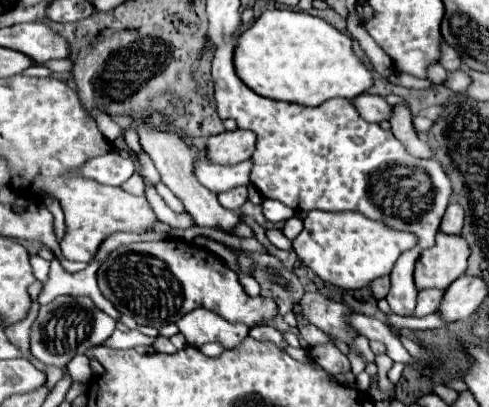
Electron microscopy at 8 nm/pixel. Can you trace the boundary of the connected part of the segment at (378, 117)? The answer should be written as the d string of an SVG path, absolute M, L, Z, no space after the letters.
M362 94L354 98L354 106L358 106L358 112L362 118L368 122L382 122L390 120L392 116L392 106L382 98L382 96L372 96L372 94Z

